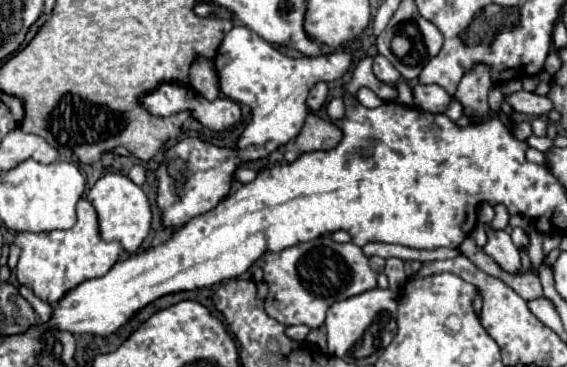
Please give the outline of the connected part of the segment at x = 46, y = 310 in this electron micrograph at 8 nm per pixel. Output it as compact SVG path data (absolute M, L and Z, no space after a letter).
M20 285L20 295L34 307L34 311L38 313L38 317L40 317L40 321L48 321L48 317L52 315L52 307L46 303L46 301L42 301L42 299L38 299L28 287L24 287L24 285Z

